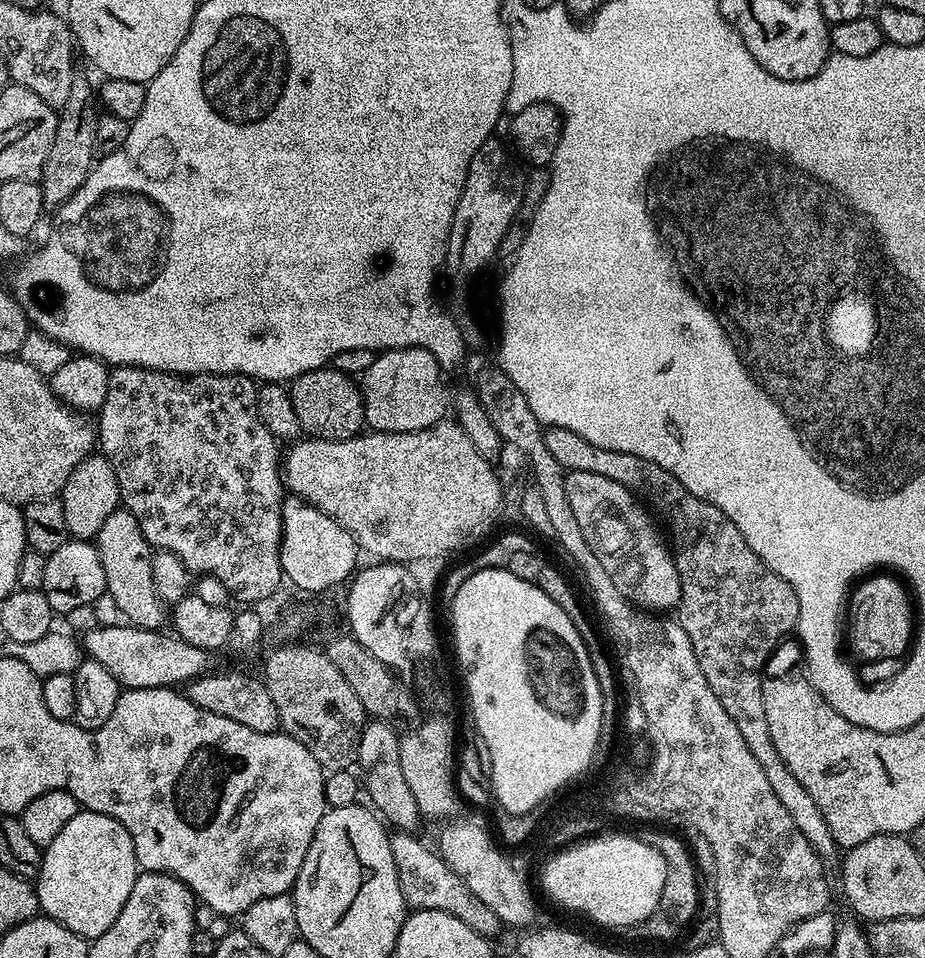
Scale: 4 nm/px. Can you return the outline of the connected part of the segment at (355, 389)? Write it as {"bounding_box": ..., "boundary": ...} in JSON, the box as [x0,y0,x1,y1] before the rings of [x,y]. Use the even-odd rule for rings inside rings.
{"bounding_box":[290,366,364,440],"boundary":[[[325,366],[315,368],[291,381],[290,391],[294,414],[298,414],[301,429],[318,440],[348,440],[359,435],[364,423],[364,399],[359,385],[346,373]]]}

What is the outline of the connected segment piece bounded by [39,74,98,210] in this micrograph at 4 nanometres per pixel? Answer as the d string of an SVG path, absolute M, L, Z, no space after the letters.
M83 74L77 75L70 86L70 98L66 98L66 106L59 109L58 130L54 134L54 142L50 145L50 154L46 154L46 166L39 179L44 189L45 209L56 210L65 204L79 190L94 167L94 161L98 156L96 146L98 112L88 105L91 100L94 100L94 88L88 85L88 80Z

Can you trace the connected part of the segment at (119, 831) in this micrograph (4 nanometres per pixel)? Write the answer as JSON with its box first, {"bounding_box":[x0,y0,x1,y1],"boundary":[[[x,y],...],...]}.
{"bounding_box":[34,810,138,942],"boundary":[[[81,810],[48,848],[43,849],[40,861],[40,871],[34,880],[36,897],[40,903],[40,912],[49,920],[57,920],[74,934],[91,942],[96,940],[110,926],[114,926],[114,918],[122,914],[122,906],[126,906],[126,898],[130,898],[130,890],[134,890],[134,882],[138,875],[138,865],[134,854],[134,842],[122,826],[114,818],[106,814]]]}

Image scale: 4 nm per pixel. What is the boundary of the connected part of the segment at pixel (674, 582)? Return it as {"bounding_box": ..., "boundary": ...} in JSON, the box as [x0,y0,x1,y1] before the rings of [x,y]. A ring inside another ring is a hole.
{"bounding_box":[566,472,680,614],"boundary":[[[569,472],[566,479],[570,506],[574,510],[574,519],[578,521],[578,526],[582,526],[582,538],[586,538],[594,558],[602,562],[606,574],[610,574],[610,582],[618,586],[620,595],[633,605],[656,614],[667,613],[667,608],[675,609],[680,602],[680,575],[669,545],[665,537],[663,540],[659,530],[652,525],[653,517],[646,511],[645,505],[627,488],[602,474]]]}

